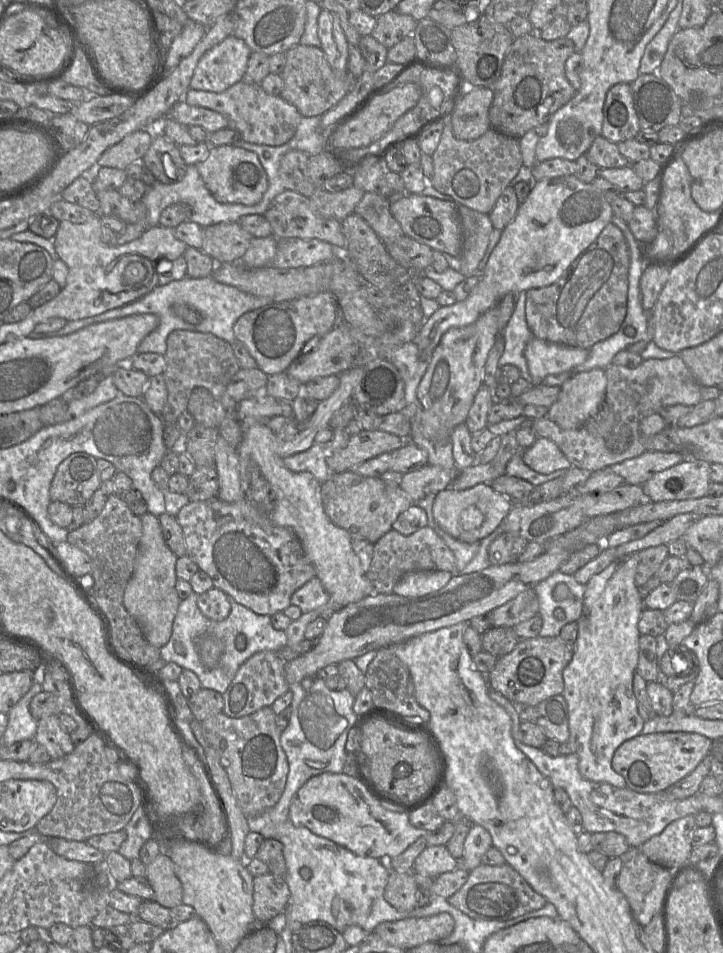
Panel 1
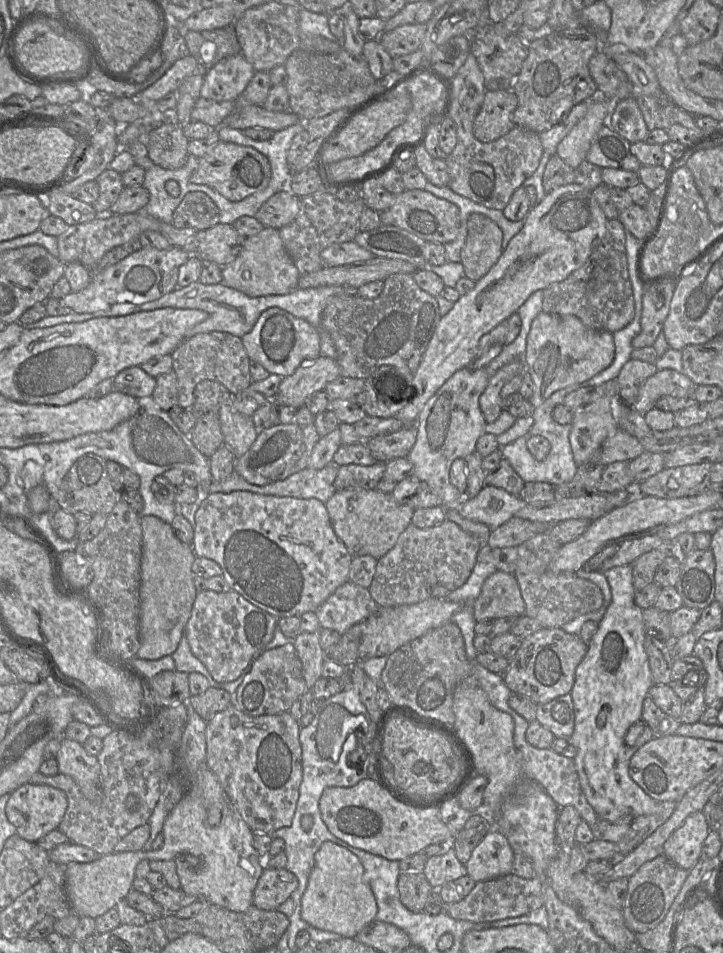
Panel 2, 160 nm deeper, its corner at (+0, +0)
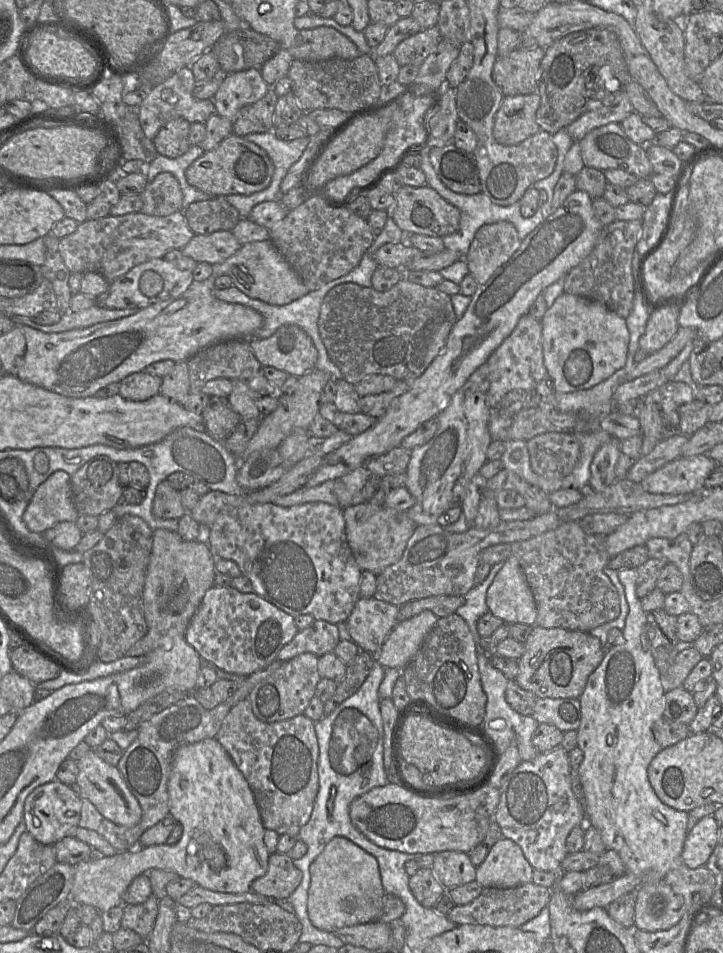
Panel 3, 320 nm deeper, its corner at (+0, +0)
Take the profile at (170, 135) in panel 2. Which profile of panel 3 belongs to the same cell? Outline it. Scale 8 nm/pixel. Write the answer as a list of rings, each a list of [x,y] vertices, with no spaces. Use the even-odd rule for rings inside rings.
[[[184,118],[168,121],[152,140],[158,155],[177,158],[185,154],[191,144],[189,142],[190,125]]]

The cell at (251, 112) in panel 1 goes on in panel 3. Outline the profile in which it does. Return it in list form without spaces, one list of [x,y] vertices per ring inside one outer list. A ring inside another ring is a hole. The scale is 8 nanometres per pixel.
[[[188,66],[179,69],[165,81],[149,90],[138,107],[139,122],[148,139],[153,140],[161,127],[172,119],[184,118],[189,123],[205,123],[212,114],[216,113],[212,99],[200,100],[193,96],[195,86],[196,81],[193,72]]]

